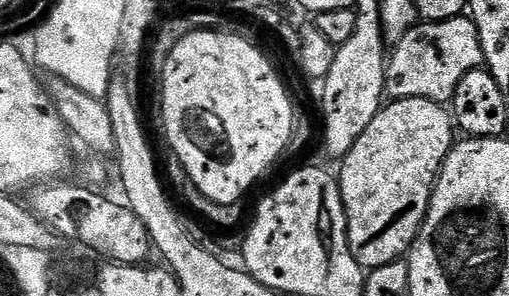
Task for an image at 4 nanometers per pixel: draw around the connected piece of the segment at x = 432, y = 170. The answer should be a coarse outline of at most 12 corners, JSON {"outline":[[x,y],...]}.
{"outline":[[440,102],[382,105],[340,163],[351,256],[405,258],[455,145]]}

